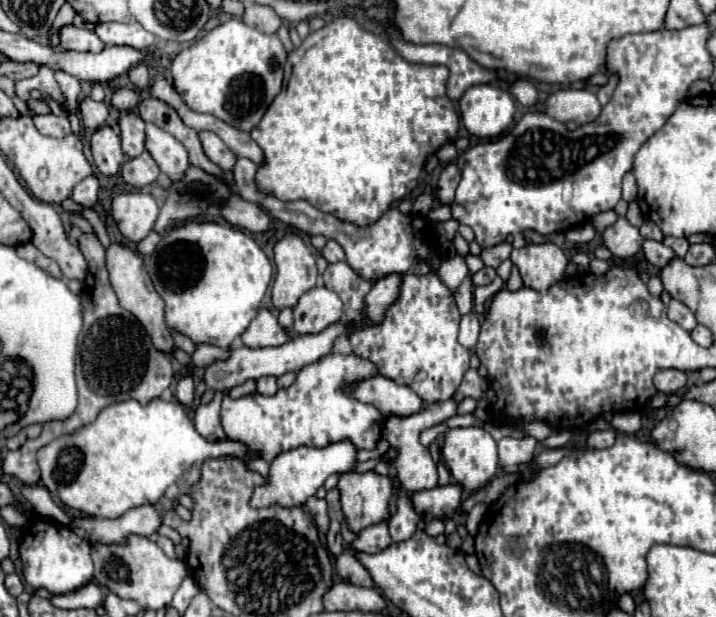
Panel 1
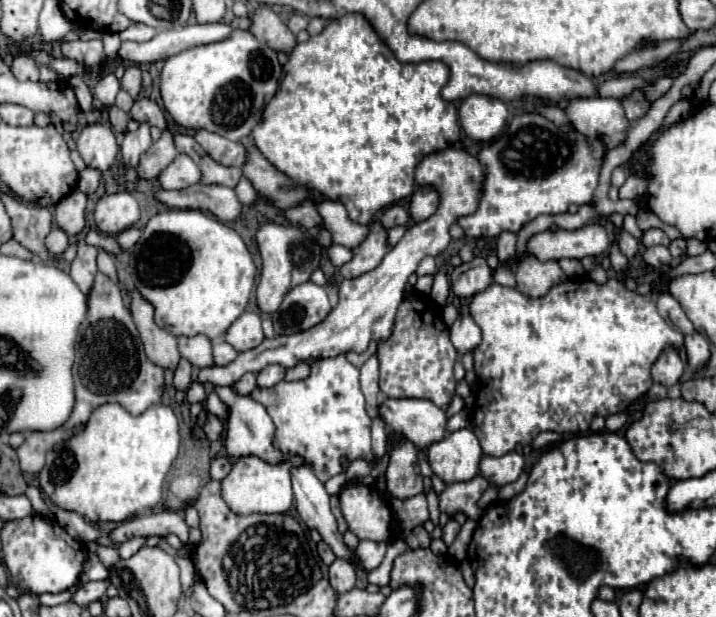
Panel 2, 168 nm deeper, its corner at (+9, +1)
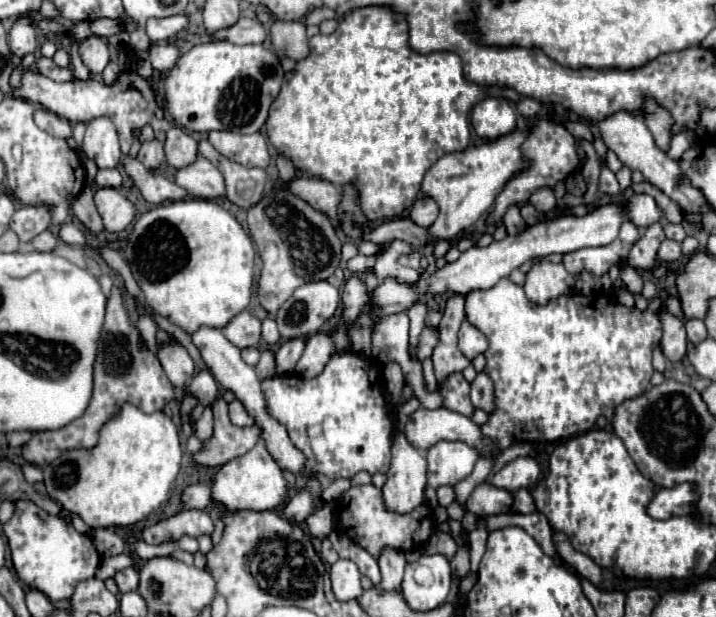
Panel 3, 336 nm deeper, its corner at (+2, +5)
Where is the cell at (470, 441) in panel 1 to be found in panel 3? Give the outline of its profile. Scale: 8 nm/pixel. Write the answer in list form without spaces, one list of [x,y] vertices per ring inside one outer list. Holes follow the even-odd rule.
[[[439,441],[427,451],[427,483],[437,489],[441,485],[457,485],[475,467],[477,451],[461,441]]]

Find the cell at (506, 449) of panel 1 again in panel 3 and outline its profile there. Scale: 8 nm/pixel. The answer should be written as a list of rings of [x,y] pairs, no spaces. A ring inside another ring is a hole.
[[[517,457],[515,461],[507,463],[501,471],[497,471],[489,483],[515,493],[517,489],[533,489],[539,479],[539,465],[531,457]]]

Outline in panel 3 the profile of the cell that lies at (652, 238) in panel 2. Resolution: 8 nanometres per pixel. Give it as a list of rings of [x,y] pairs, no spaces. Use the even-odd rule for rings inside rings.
[[[661,223],[649,225],[647,231],[645,231],[645,235],[629,251],[627,265],[631,265],[633,269],[641,269],[641,271],[653,269],[655,257],[657,257],[657,249],[659,249],[659,245],[661,245],[663,239],[665,239],[663,225]]]

